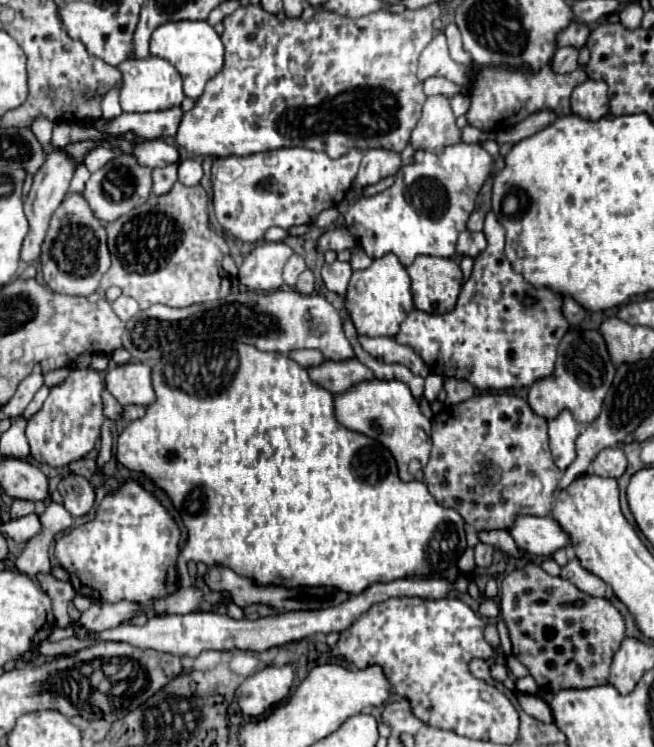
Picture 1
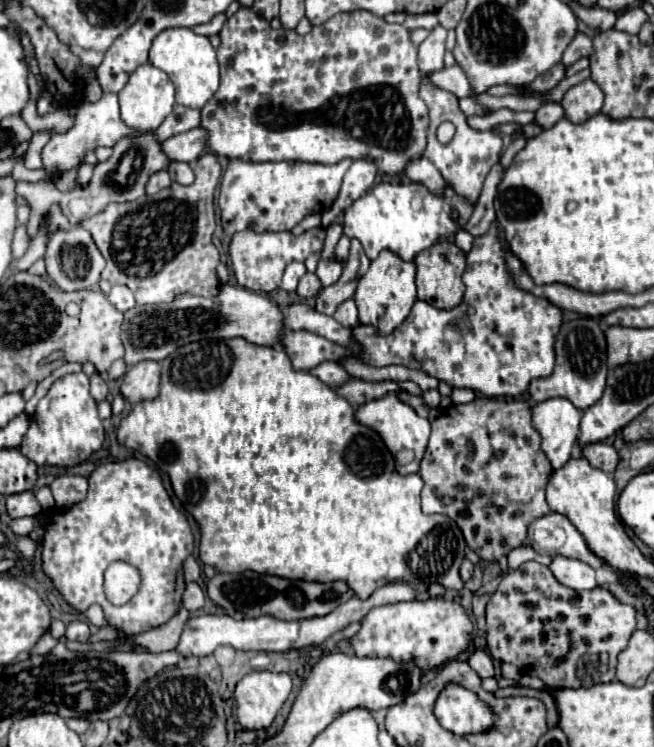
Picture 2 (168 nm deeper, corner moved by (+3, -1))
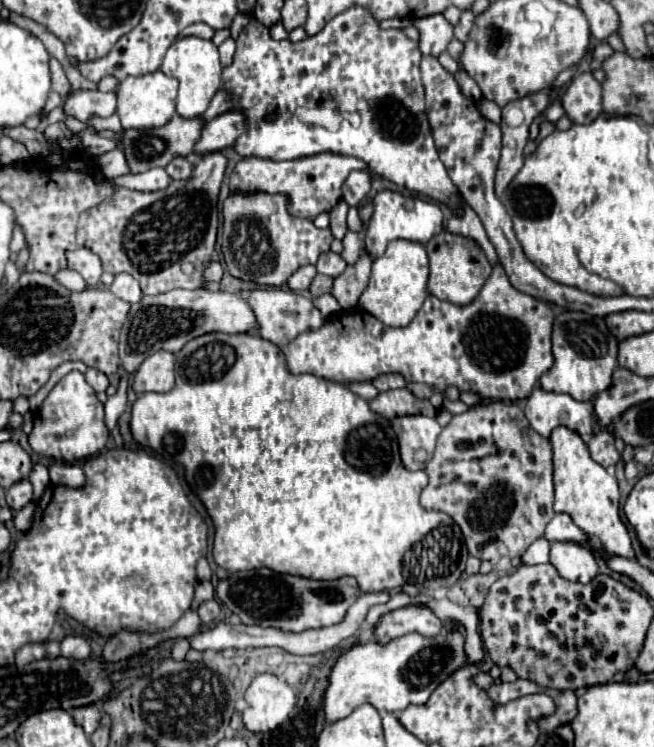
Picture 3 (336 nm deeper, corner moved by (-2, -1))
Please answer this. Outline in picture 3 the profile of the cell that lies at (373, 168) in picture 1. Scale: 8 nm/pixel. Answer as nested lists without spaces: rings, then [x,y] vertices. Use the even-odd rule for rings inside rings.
[[[351,171],[343,183],[343,199],[347,205],[359,205],[371,189],[371,177],[365,171]]]

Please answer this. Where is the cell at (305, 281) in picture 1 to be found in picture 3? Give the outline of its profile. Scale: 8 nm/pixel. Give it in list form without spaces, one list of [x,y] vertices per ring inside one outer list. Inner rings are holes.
[[[317,275],[317,277],[313,279],[309,291],[311,291],[313,297],[317,297],[317,295],[323,295],[323,293],[329,293],[331,287],[333,287],[333,279],[331,279],[331,277],[327,277],[327,275]]]

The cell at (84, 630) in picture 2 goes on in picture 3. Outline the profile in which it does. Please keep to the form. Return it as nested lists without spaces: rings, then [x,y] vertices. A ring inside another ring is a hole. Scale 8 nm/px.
[[[71,635],[71,637],[65,637],[63,643],[61,643],[61,655],[65,659],[75,659],[75,661],[85,661],[91,653],[91,647],[89,643],[79,637],[79,635]]]

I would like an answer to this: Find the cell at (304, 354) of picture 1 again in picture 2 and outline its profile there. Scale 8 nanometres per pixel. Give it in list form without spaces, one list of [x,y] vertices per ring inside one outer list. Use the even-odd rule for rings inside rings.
[[[324,361],[324,363],[316,365],[314,369],[310,369],[310,373],[330,387],[332,387],[332,383],[340,383],[340,379],[348,379],[348,373],[338,363],[332,363],[332,361]]]

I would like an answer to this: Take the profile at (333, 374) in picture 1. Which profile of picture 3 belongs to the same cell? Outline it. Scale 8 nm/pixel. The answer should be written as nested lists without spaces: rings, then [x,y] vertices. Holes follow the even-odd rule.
[[[395,389],[379,393],[377,399],[369,401],[373,411],[385,415],[387,419],[403,417],[403,415],[435,415],[429,401],[417,399],[409,389]]]

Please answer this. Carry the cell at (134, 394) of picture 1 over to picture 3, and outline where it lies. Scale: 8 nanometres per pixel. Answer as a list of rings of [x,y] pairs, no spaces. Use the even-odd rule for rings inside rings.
[[[157,351],[147,357],[133,377],[135,393],[171,391],[175,383],[175,353]]]

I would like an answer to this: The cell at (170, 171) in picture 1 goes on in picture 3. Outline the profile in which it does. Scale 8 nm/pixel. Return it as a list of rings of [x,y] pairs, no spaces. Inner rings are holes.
[[[155,167],[143,173],[129,173],[123,177],[117,177],[113,183],[119,183],[121,187],[133,189],[133,191],[159,191],[165,189],[171,179],[163,167]]]

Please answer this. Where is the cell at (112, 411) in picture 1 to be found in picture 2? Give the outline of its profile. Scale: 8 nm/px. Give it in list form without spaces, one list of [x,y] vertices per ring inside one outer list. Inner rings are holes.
[[[94,373],[92,377],[90,377],[90,395],[100,403],[100,401],[104,401],[106,399],[106,395],[108,395],[108,385],[106,385],[106,381],[98,375],[98,373]]]

